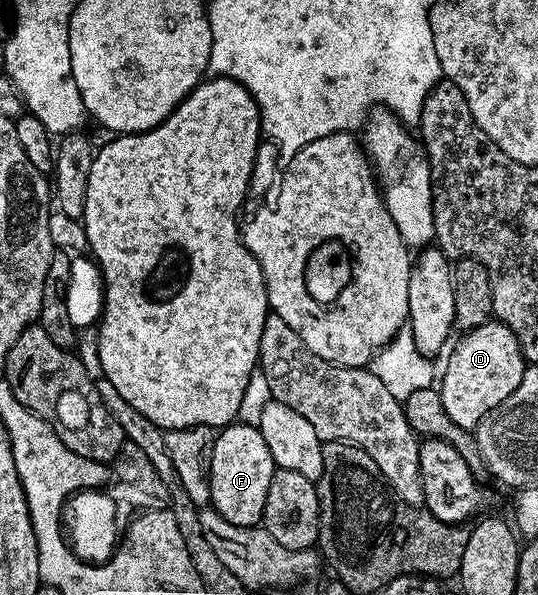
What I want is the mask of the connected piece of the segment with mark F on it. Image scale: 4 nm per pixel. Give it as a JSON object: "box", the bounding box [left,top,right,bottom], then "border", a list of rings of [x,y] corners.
{"box":[210,422,277,528],"border":[[[232,422],[216,435],[211,459],[211,503],[210,507],[233,522],[233,526],[254,528],[263,519],[265,494],[269,494],[269,482],[277,465],[265,438],[261,438],[254,424]]]}

